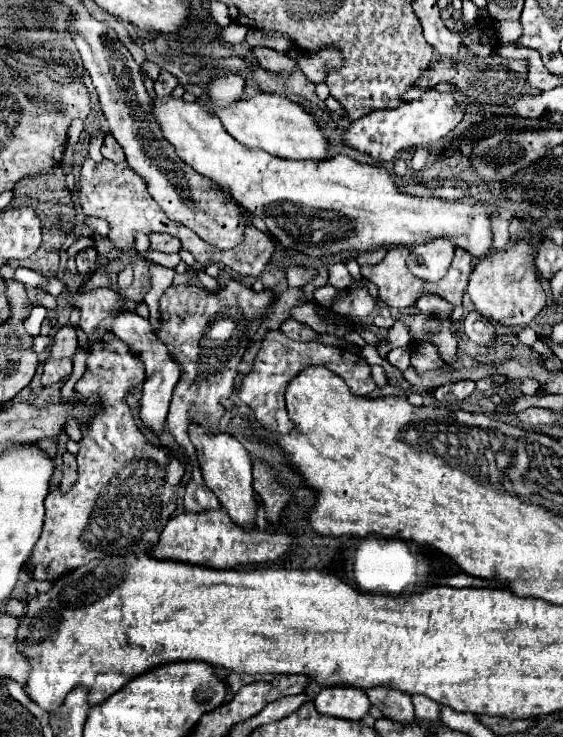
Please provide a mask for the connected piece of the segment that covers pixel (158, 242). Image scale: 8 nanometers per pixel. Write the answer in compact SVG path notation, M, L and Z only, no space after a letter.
M149 235L151 239L151 249L161 251L161 253L177 253L181 249L181 241L173 239L169 235Z

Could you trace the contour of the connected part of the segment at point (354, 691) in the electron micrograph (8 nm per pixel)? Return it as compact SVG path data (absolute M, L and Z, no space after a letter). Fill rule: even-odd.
M353 686L325 687L315 697L315 707L323 715L361 721L369 715L369 697L363 689Z

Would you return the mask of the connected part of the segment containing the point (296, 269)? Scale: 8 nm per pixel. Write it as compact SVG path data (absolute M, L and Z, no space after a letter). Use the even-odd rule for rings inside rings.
M290 266L286 271L288 286L303 288L316 274L313 267Z

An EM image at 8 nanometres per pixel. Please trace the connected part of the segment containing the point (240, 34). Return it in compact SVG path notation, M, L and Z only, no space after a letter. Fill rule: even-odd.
M231 23L231 25L227 25L227 27L221 29L221 39L227 41L227 43L243 43L245 33L247 33L247 27Z

